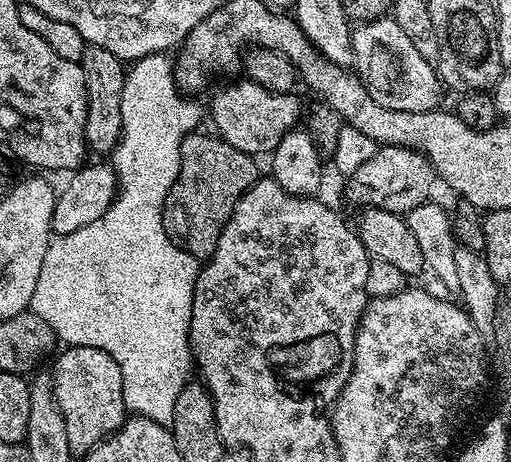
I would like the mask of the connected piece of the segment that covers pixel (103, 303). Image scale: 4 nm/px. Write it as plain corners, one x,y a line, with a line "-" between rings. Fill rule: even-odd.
162,53
138,59
128,68
125,84
123,85
123,105
121,106
123,109
123,129
117,142
117,148
111,153
111,166
117,173
117,182
119,184
117,198
113,200
113,204
103,213
103,217
91,221
91,225
87,225
83,229
75,229
75,233
57,235
50,242
47,249
47,257
43,257
43,265
39,269
39,281
35,281
35,293
31,297
28,306
28,310
34,311
39,317
43,317
43,321
47,321
47,325
51,325
51,329
62,344
71,347
103,349
103,353
111,356
123,373
123,401
126,408
132,414
142,415
151,421
166,425
172,424
173,414
175,413
175,401
179,401
179,393
191,379
189,322
191,321
193,290
195,289
195,281
197,280
199,270
198,259
191,253
184,251
183,248
173,246
173,242
167,237
165,226
163,225
165,198
171,189
171,185
175,185
177,174
181,168
181,146
196,132
193,130
201,123
201,107
193,100
196,98
183,93
181,88
178,87
173,76
173,65
174,60
168,54

